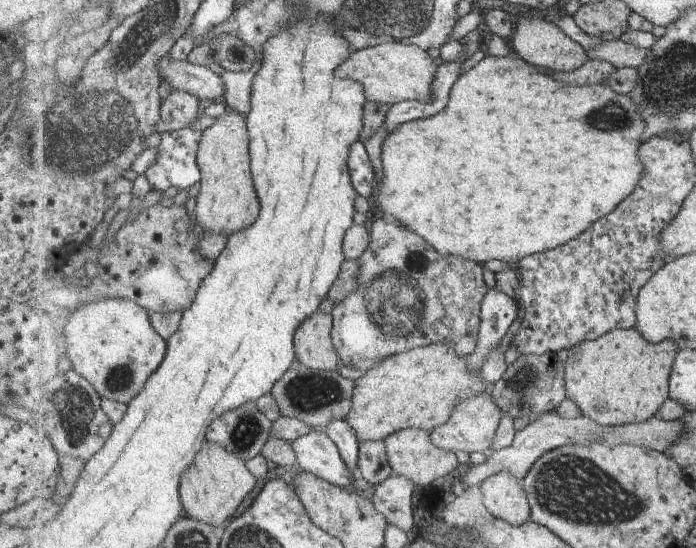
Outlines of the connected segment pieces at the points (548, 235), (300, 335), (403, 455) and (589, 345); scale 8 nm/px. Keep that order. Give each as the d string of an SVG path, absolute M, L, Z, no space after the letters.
M509 52L506 57L488 55L457 79L450 92L449 104L438 115L403 123L396 132L392 132L387 136L387 140L384 140L381 147L384 175L377 196L379 210L387 220L410 228L426 238L439 255L463 257L482 265L489 260L501 260L508 264L520 263L528 256L544 253L571 242L597 221L611 214L634 193L646 172L639 154L646 124L632 96L621 94L608 82L596 85L563 84L551 75L551 72L541 70L516 52Z
M317 311L298 328L294 338L296 358L313 370L335 370L342 358L334 345L334 316Z
M413 426L389 435L385 442L389 464L393 469L394 476L407 477L416 485L429 486L433 480L441 480L447 474L451 474L460 464L457 456L453 451L447 451L435 446L432 438L432 431Z
M637 328L615 329L595 340L580 342L569 350L565 362L568 398L579 405L583 416L592 418L599 426L647 422L660 412L663 403L670 397L670 376L680 352L680 346L673 339L655 344L649 342Z

